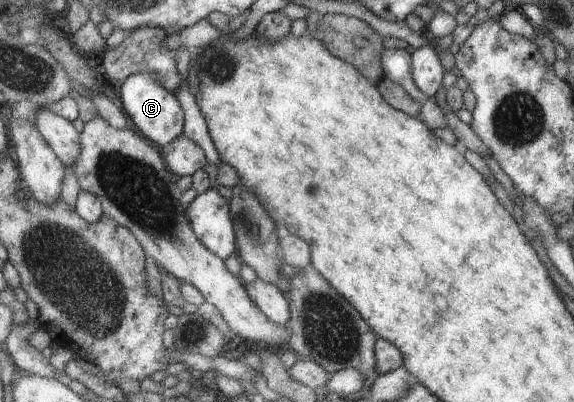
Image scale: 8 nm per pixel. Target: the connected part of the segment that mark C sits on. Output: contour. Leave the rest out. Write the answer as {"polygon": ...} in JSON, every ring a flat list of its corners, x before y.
{"polygon":[[140,71,126,77,120,85,119,99,120,106,132,121,132,125,158,149,172,139,183,136,184,111,180,103,174,99,174,95,164,89,162,81,157,78,154,71]]}

